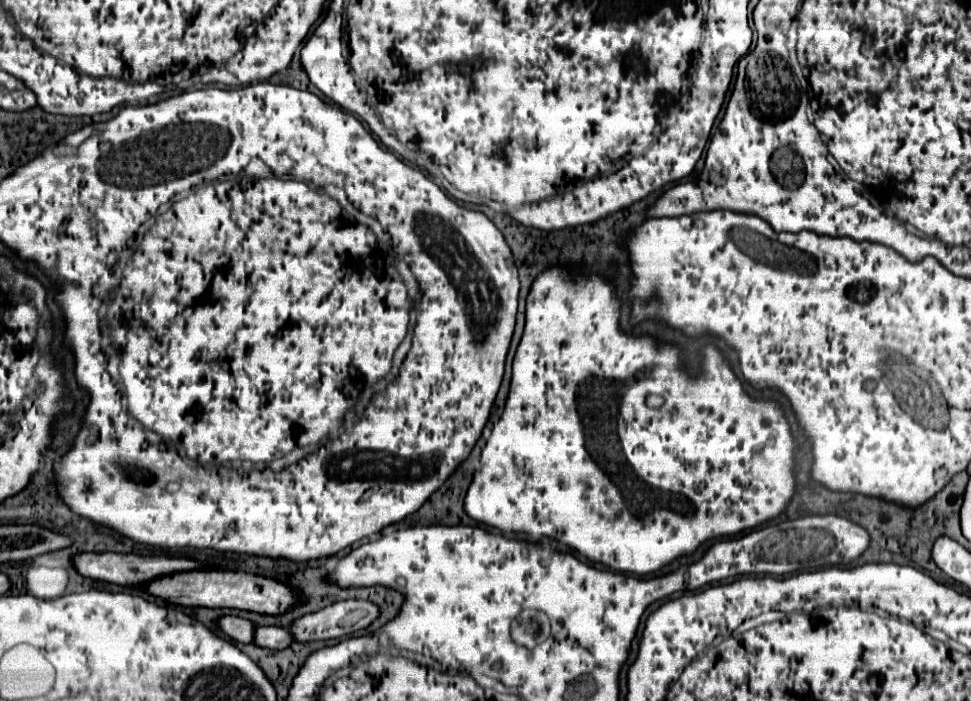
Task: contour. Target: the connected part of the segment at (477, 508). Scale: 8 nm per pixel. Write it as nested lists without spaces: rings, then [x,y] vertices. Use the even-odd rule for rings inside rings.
[[[548,270],[548,274],[540,274],[540,278],[536,278],[536,282],[532,284],[532,294],[528,294],[526,298],[526,328],[514,356],[512,384],[510,384],[506,408],[502,418],[494,424],[492,436],[488,438],[488,444],[482,450],[480,466],[474,474],[474,480],[464,500],[464,510],[476,522],[498,528],[504,534],[524,532],[538,538],[552,538],[570,548],[576,548],[588,560],[600,562],[618,572],[650,574],[660,570],[674,558],[694,552],[708,538],[734,536],[738,532],[752,530],[762,522],[768,522],[778,514],[782,514],[796,490],[796,480],[792,472],[794,442],[790,438],[790,426],[782,414],[782,408],[776,402],[752,400],[750,396],[746,396],[740,380],[734,376],[730,364],[716,350],[716,346],[702,348],[702,356],[704,356],[702,376],[690,378],[686,372],[680,372],[682,370],[678,364],[678,358],[682,356],[680,348],[658,346],[656,340],[650,336],[634,336],[632,332],[626,334],[620,332],[618,310],[620,304],[614,296],[614,286],[608,284],[602,276],[582,276],[582,280],[574,280],[566,270]],[[596,366],[606,366],[606,374],[598,372]],[[652,394],[662,398],[662,404],[658,408],[648,406],[646,398]]]

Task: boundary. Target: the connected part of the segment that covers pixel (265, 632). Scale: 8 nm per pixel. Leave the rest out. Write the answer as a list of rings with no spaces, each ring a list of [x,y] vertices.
[[[268,626],[268,628],[258,628],[256,630],[256,642],[262,648],[270,648],[270,650],[284,650],[292,644],[292,634],[286,628],[280,626]]]

